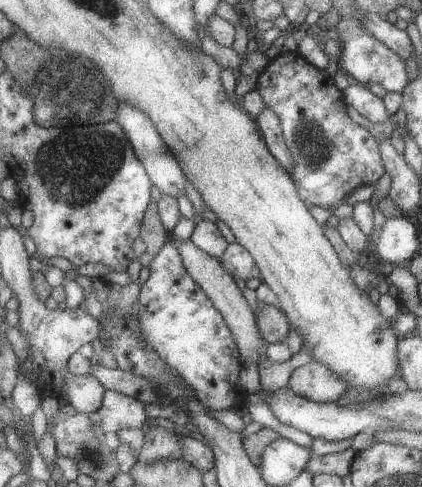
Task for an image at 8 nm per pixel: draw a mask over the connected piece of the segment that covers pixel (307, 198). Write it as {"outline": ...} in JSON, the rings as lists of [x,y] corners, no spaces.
{"outline":[[[296,51],[281,53],[268,61],[258,74],[256,88],[264,97],[265,103],[281,120],[285,143],[291,156],[291,177],[304,202],[310,206],[320,206],[330,212],[340,205],[342,198],[366,184],[376,184],[388,173],[381,153],[378,136],[372,136],[364,126],[358,125],[348,114],[347,102],[343,91],[336,86],[332,75],[310,64]]]}

